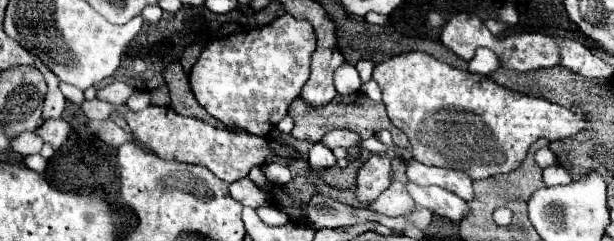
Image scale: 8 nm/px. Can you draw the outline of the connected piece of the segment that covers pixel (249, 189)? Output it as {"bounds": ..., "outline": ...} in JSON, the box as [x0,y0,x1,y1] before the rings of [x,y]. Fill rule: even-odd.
{"bounds":[229,178,269,208],"outline":[[[243,178],[243,180],[229,184],[229,194],[233,198],[237,198],[237,202],[241,202],[243,206],[259,208],[259,206],[269,204],[269,194],[265,190],[259,190],[249,178]]]}

